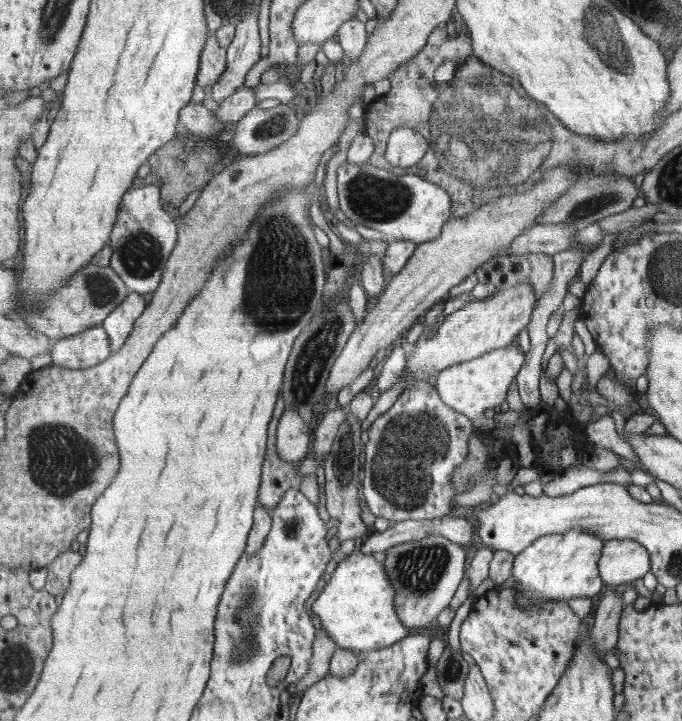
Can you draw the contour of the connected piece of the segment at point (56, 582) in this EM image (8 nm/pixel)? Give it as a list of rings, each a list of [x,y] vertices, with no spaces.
[[[73,550],[63,552],[49,567],[46,590],[57,598],[62,598],[69,590],[72,574],[83,561],[83,556]]]

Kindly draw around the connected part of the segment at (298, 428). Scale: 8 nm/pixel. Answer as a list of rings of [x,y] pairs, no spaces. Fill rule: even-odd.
[[[299,408],[286,410],[278,425],[277,432],[277,449],[279,457],[289,463],[299,463],[309,453],[311,446],[311,434],[306,421],[299,415]]]

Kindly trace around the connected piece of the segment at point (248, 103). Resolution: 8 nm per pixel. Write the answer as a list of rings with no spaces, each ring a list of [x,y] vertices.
[[[241,86],[235,94],[225,98],[221,104],[218,104],[218,108],[213,112],[221,123],[225,123],[226,127],[231,122],[237,123],[255,106],[257,106],[255,90],[249,88],[249,86]]]

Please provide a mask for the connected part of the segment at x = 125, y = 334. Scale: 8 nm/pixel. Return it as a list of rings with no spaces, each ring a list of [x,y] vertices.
[[[131,292],[127,299],[103,321],[102,326],[108,332],[113,352],[126,346],[127,339],[135,330],[135,323],[143,315],[147,305],[143,294]]]

